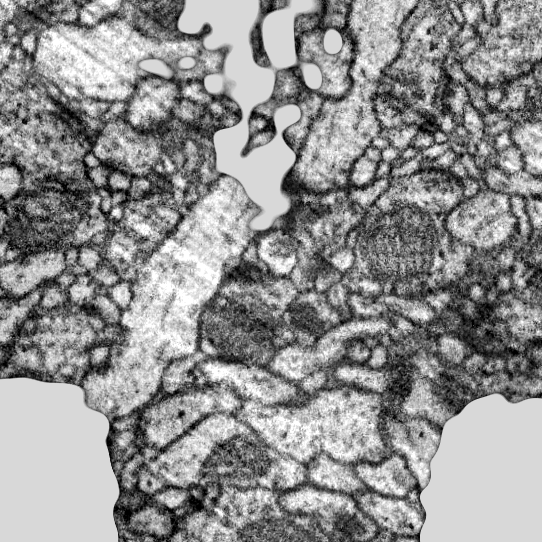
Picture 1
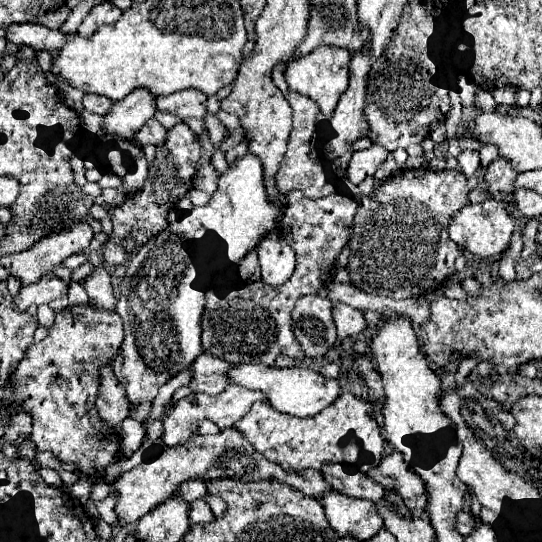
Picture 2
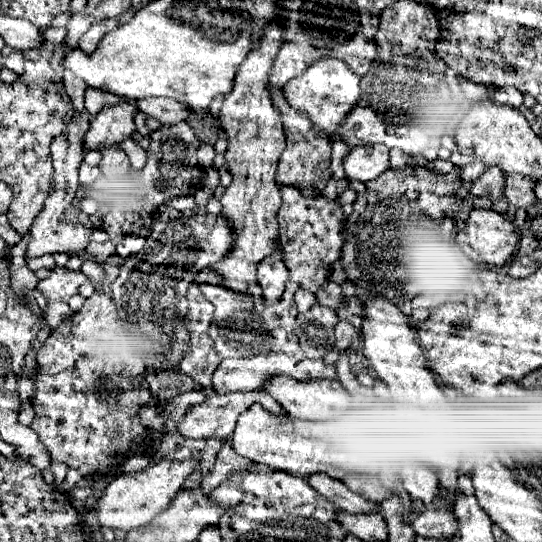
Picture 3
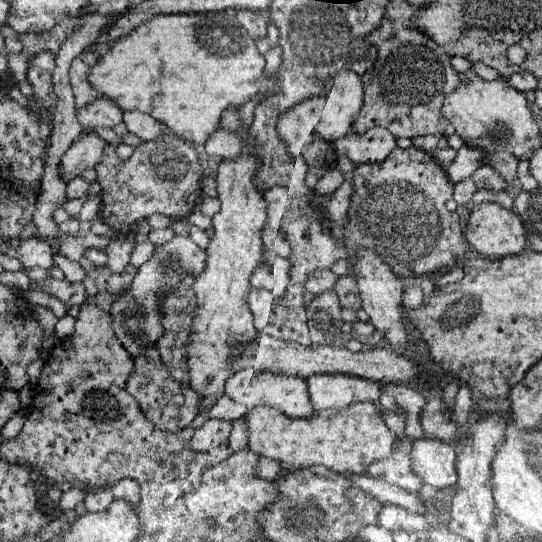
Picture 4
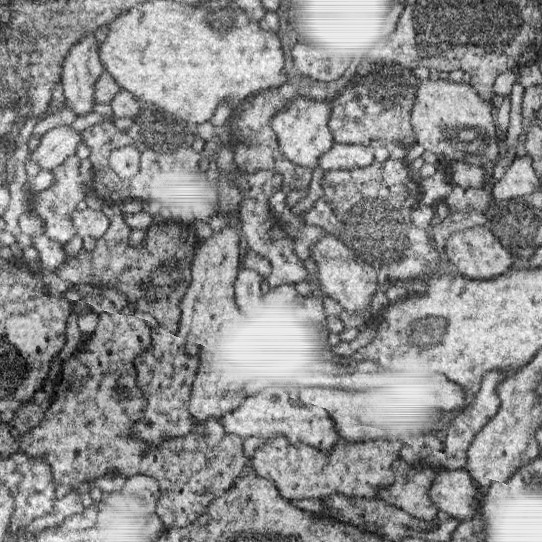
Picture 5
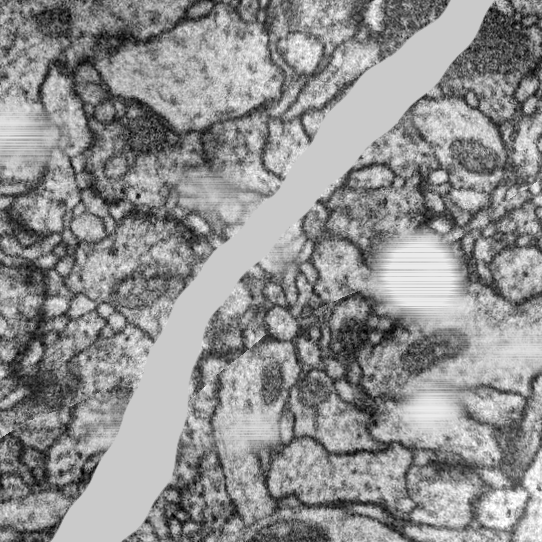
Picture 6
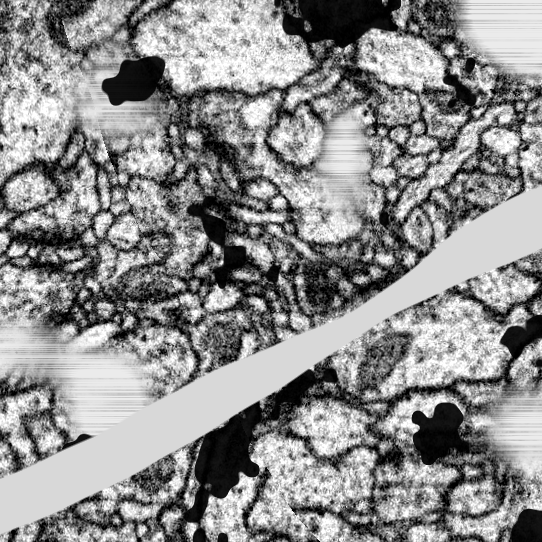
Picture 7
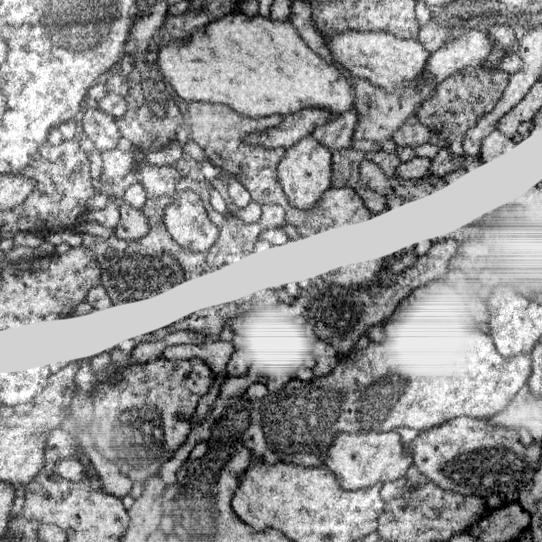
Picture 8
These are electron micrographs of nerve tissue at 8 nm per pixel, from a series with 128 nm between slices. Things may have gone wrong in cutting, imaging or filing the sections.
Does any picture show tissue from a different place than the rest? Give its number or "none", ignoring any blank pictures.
none

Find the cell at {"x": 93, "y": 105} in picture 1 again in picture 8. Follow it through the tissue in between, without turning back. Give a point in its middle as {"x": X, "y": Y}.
{"x": 117, "y": 83}

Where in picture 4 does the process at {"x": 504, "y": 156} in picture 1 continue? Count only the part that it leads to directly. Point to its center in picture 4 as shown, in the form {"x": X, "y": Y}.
{"x": 485, "y": 178}

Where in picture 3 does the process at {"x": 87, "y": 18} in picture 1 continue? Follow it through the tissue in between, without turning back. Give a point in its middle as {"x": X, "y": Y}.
{"x": 89, "y": 43}

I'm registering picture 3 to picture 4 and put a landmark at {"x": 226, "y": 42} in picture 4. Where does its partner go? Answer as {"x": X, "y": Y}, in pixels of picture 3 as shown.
{"x": 233, "y": 25}

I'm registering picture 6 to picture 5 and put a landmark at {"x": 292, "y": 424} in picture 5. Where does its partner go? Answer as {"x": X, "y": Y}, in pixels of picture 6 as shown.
{"x": 303, "y": 421}

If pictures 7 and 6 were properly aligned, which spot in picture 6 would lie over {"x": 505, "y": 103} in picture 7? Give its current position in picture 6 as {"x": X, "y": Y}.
{"x": 528, "y": 153}

